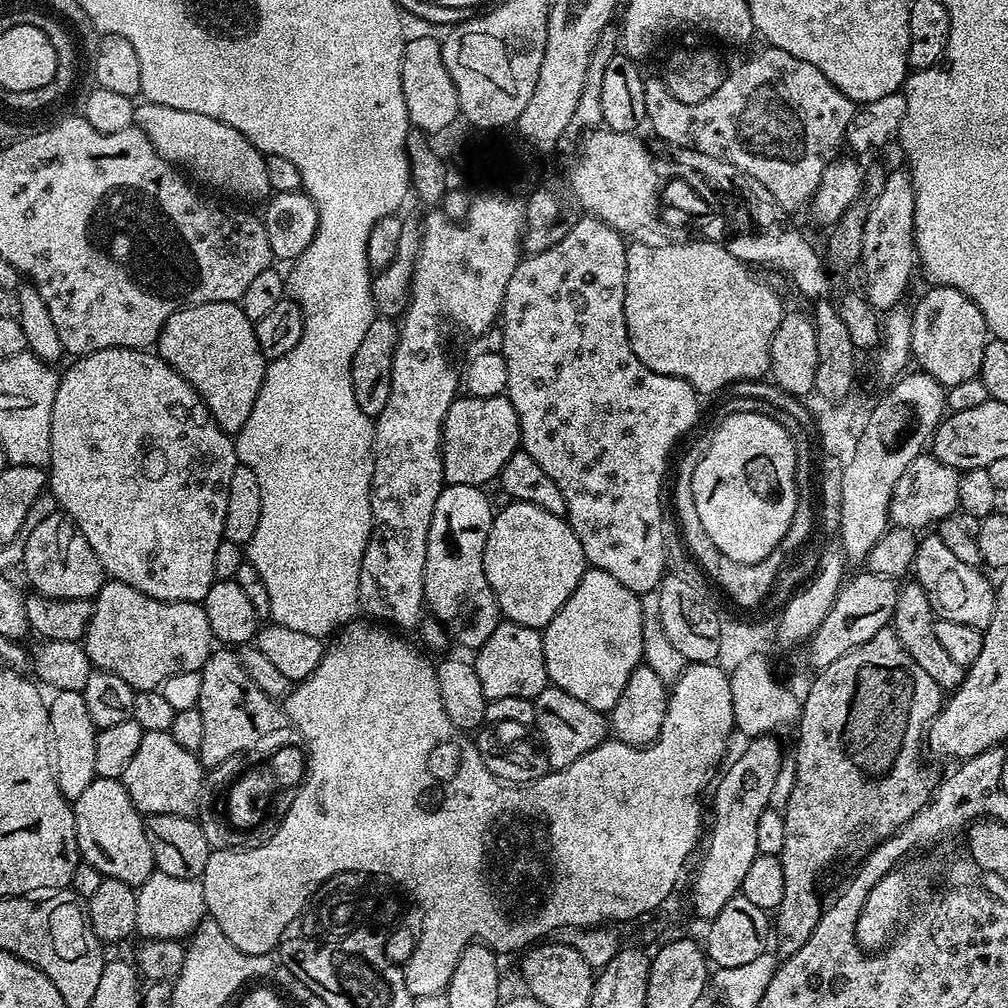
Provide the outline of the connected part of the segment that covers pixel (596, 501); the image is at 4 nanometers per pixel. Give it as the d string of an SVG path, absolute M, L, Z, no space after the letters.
M591 214L581 215L577 224L573 223L562 238L562 242L554 242L550 250L542 250L525 255L519 266L510 274L510 283L506 285L504 307L502 309L502 324L504 320L504 347L502 353L507 367L506 395L514 410L518 414L520 423L520 448L562 490L562 498L566 498L566 517L568 525L574 530L578 542L582 542L582 554L591 567L606 570L626 590L643 594L655 592L659 589L660 581L666 575L664 569L664 508L660 505L660 491L664 488L664 475L668 472L668 455L676 444L679 436L684 436L696 424L700 416L701 397L692 389L690 382L682 378L674 378L666 374L658 374L650 370L634 354L630 346L630 338L626 330L626 314L624 313L624 299L626 298L626 240L621 233L614 231L606 222L597 220Z

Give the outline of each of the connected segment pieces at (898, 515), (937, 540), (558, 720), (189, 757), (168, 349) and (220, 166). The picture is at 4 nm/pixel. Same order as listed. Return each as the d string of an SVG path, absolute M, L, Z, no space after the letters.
M922 454L902 470L902 478L898 478L898 486L894 486L894 494L890 498L888 511L891 523L898 528L924 530L927 524L939 525L960 508L958 498L958 482L960 472L940 462L936 456Z
M939 534L919 537L912 568L916 572L915 583L920 584L922 590L926 590L926 598L930 598L932 611L939 619L962 622L962 626L974 626L981 630L990 626L990 618L994 618L996 605L993 581L991 584L980 568L958 562L958 557L947 548L946 542L942 542Z
M549 686L538 694L536 705L535 731L540 731L544 739L542 751L548 755L548 767L555 770L570 766L570 762L578 762L582 754L590 754L599 744L603 744L610 736L610 720L605 713L586 706L586 702L578 702L578 698L566 694L566 690Z
M145 732L138 754L134 754L122 781L134 806L142 814L192 816L201 803L200 791L206 784L206 769L197 753L178 746L171 732Z
M206 302L180 308L162 326L158 355L202 398L222 431L235 434L246 426L254 398L262 390L266 361L258 350L256 325L236 302Z
M147 102L136 104L134 124L150 138L154 150L158 150L162 158L179 166L185 173L193 172L202 183L232 196L245 196L248 200L269 195L264 153L259 152L234 126L226 126L226 122L206 118L206 114L194 110L174 110L170 106Z

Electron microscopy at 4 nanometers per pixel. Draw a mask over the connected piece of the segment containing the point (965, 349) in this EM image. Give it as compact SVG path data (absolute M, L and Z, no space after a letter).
M929 287L929 292L911 309L912 360L919 371L930 374L945 389L958 386L958 382L970 382L977 379L982 366L982 354L986 354L986 346L990 333L986 326L986 318L982 318L982 310L974 306L966 294L953 288Z

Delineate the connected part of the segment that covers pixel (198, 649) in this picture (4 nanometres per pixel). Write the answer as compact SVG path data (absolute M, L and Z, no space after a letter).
M109 579L94 597L92 617L82 645L93 669L118 674L118 678L130 682L130 686L137 692L145 692L151 688L159 689L168 678L176 674L199 672L213 654L214 637L210 622L206 622L203 603L155 600L134 590L134 586L126 586L126 582Z

